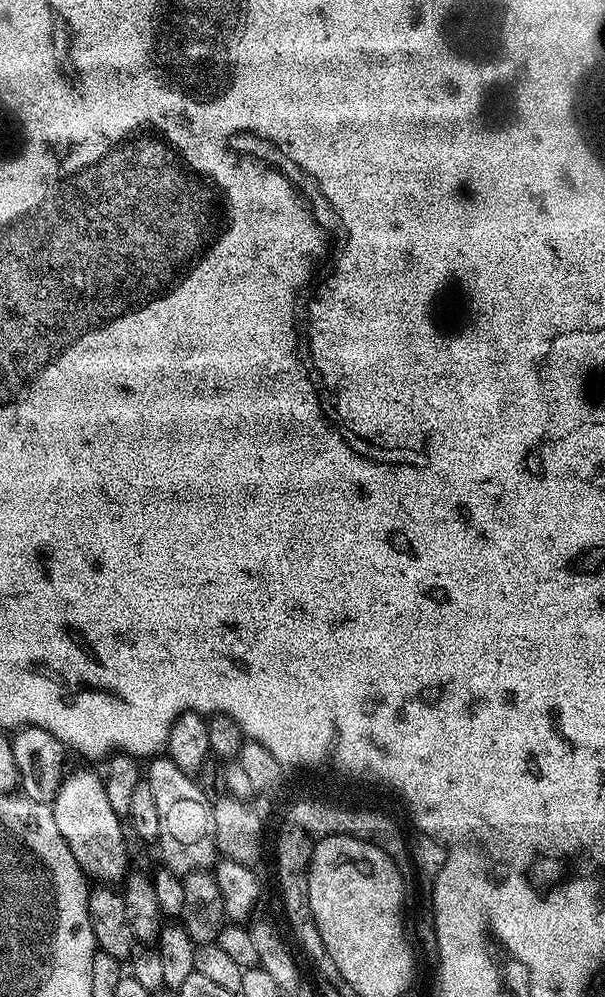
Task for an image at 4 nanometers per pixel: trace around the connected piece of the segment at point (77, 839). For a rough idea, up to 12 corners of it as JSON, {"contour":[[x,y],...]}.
{"contour":[[76,772],[50,805],[89,881],[129,875],[104,781]]}

